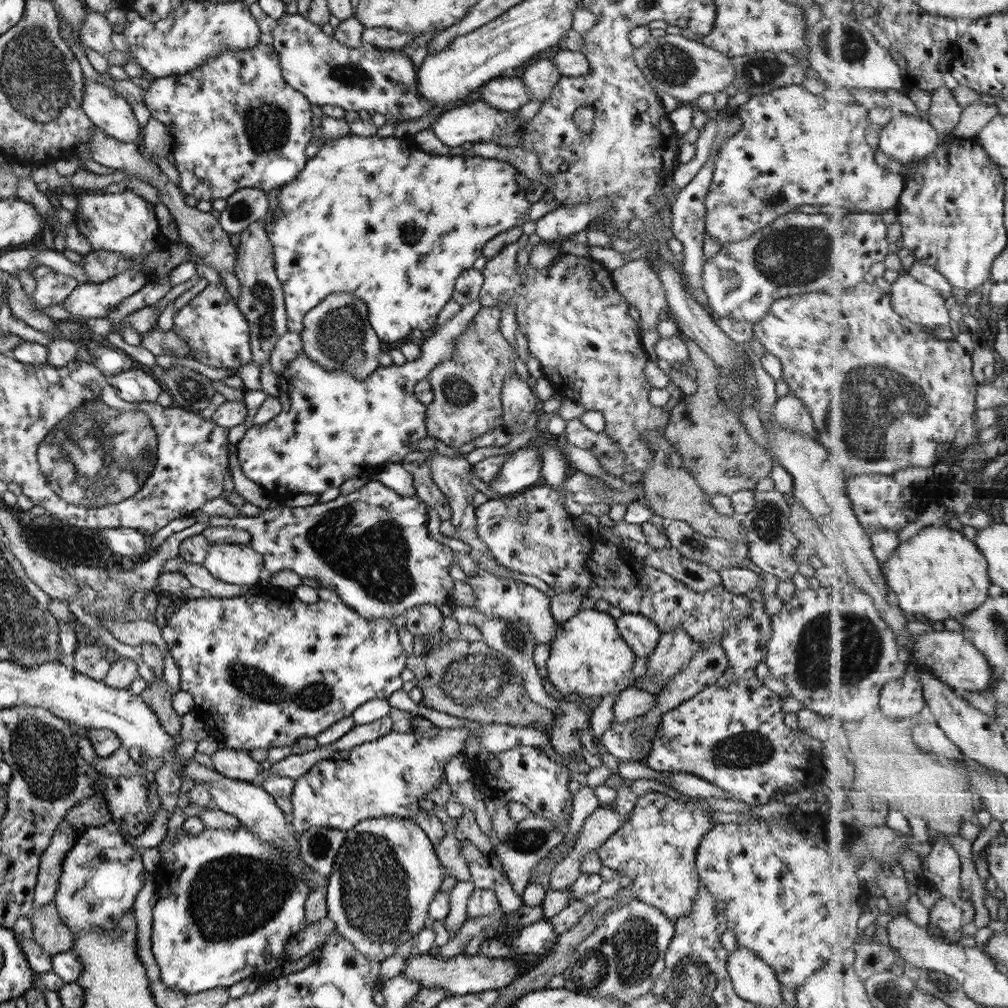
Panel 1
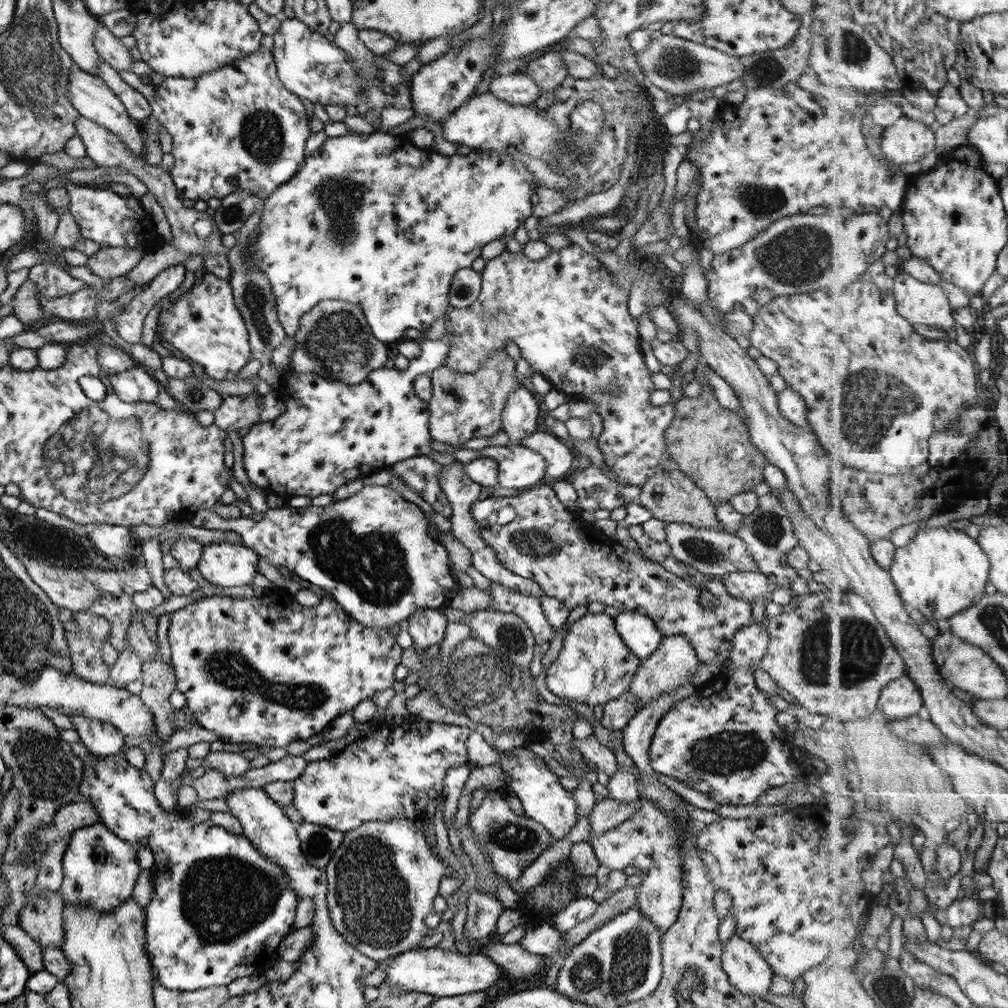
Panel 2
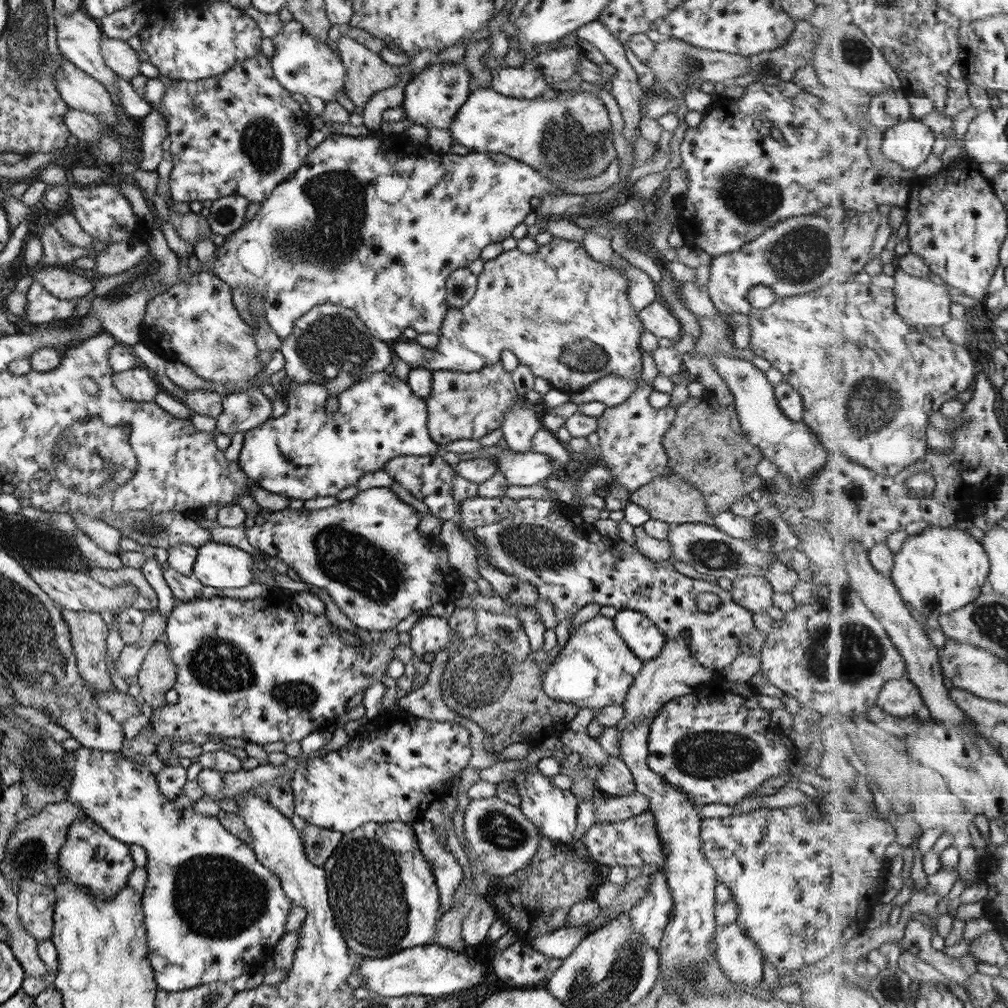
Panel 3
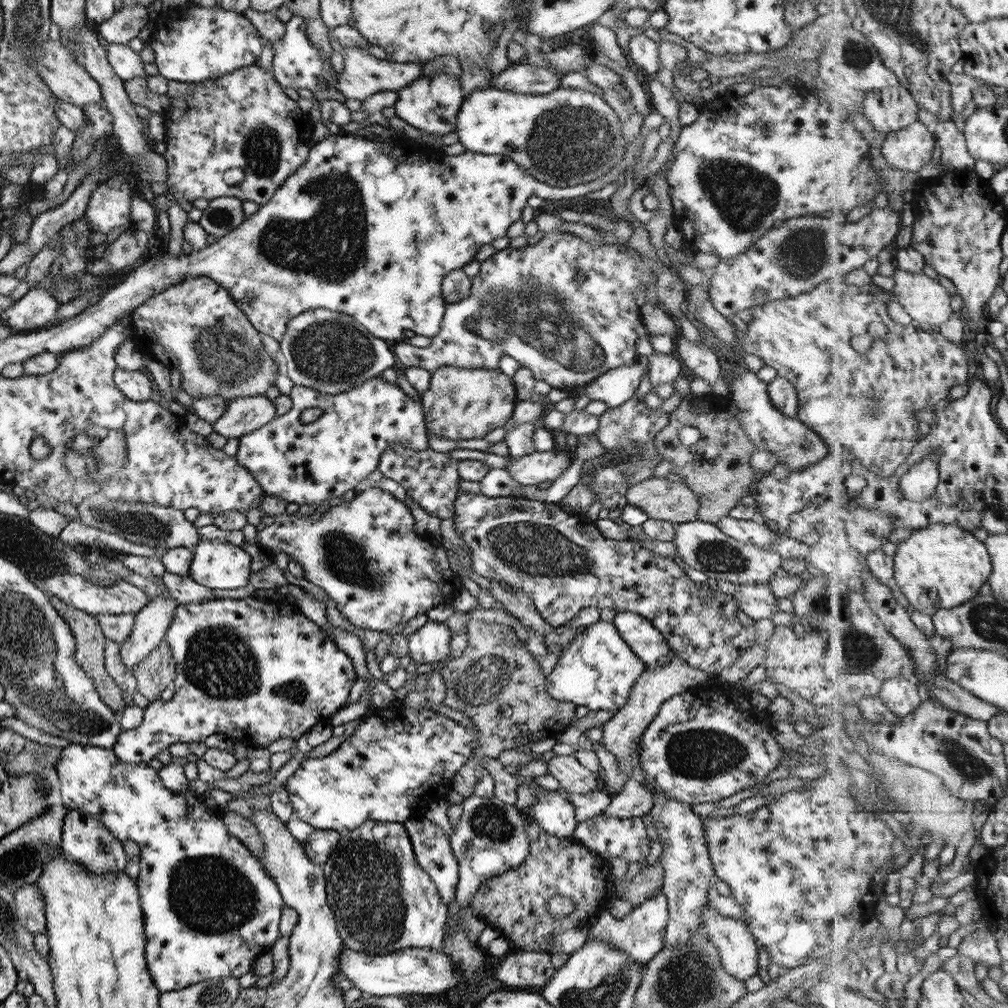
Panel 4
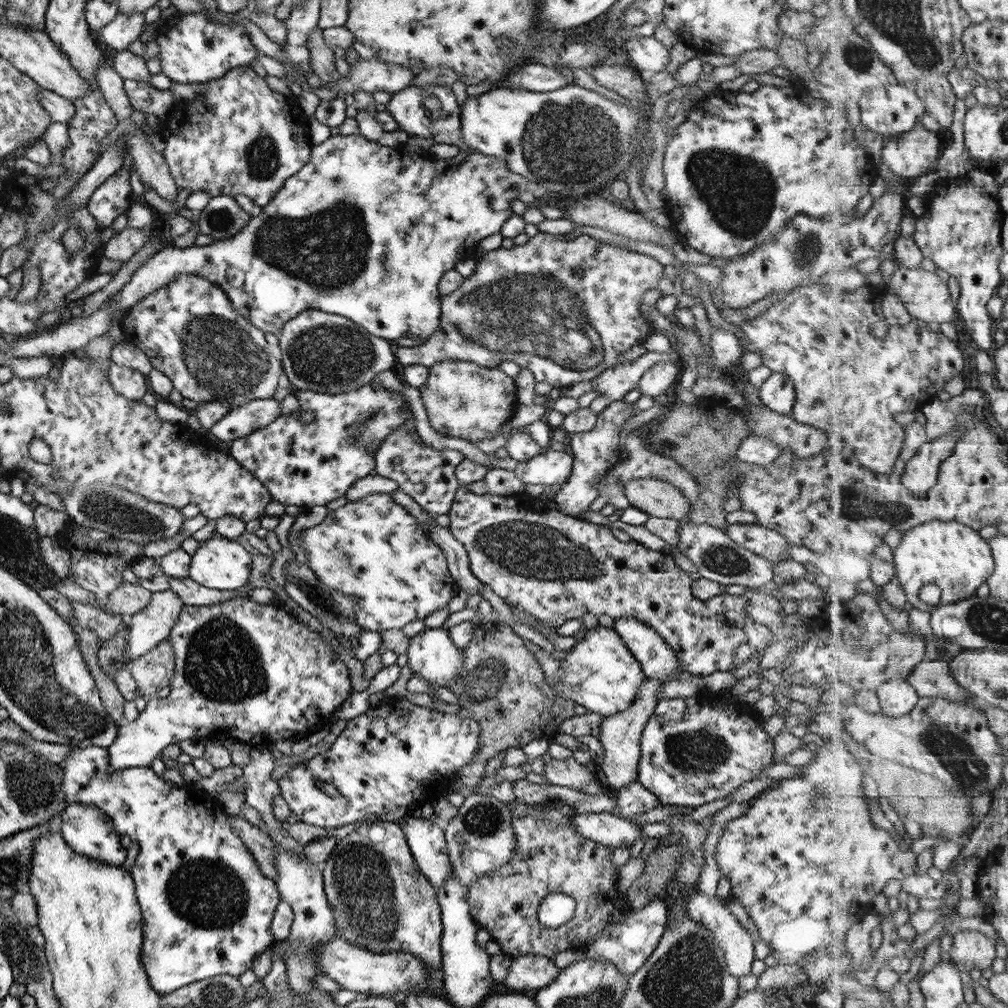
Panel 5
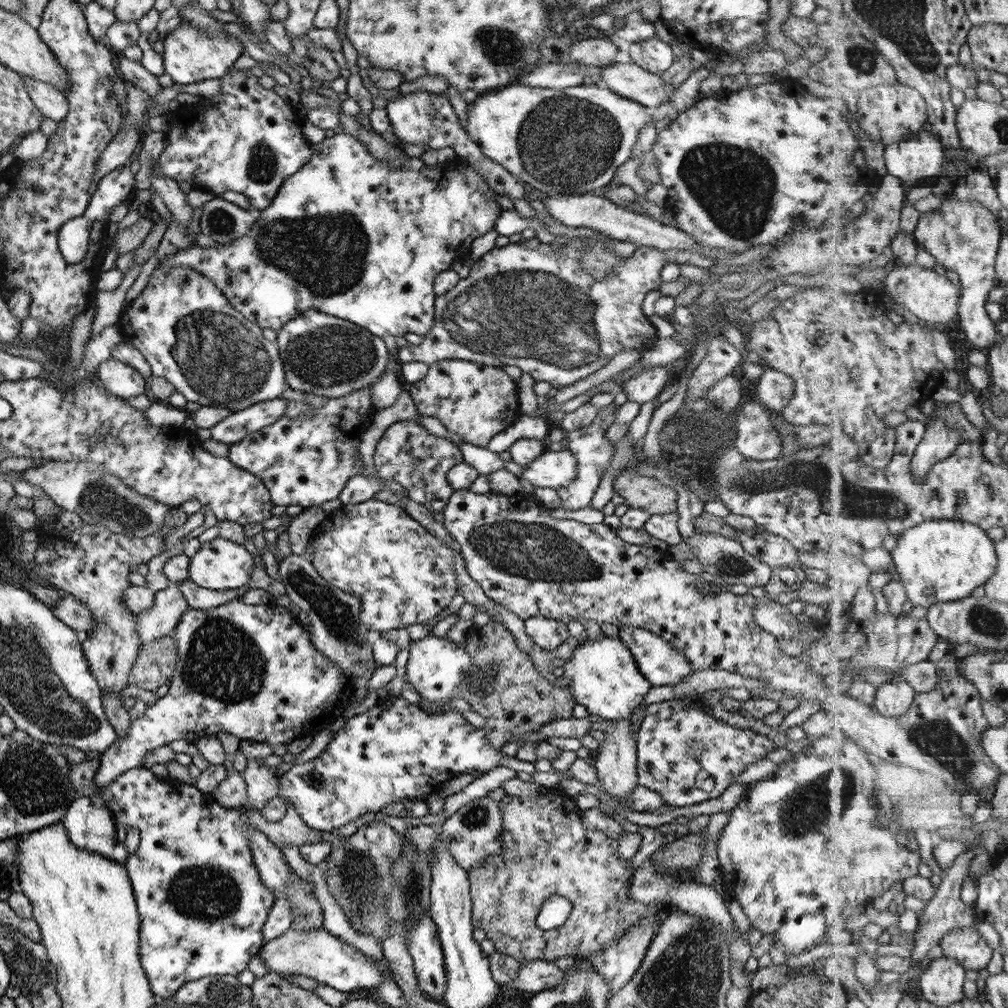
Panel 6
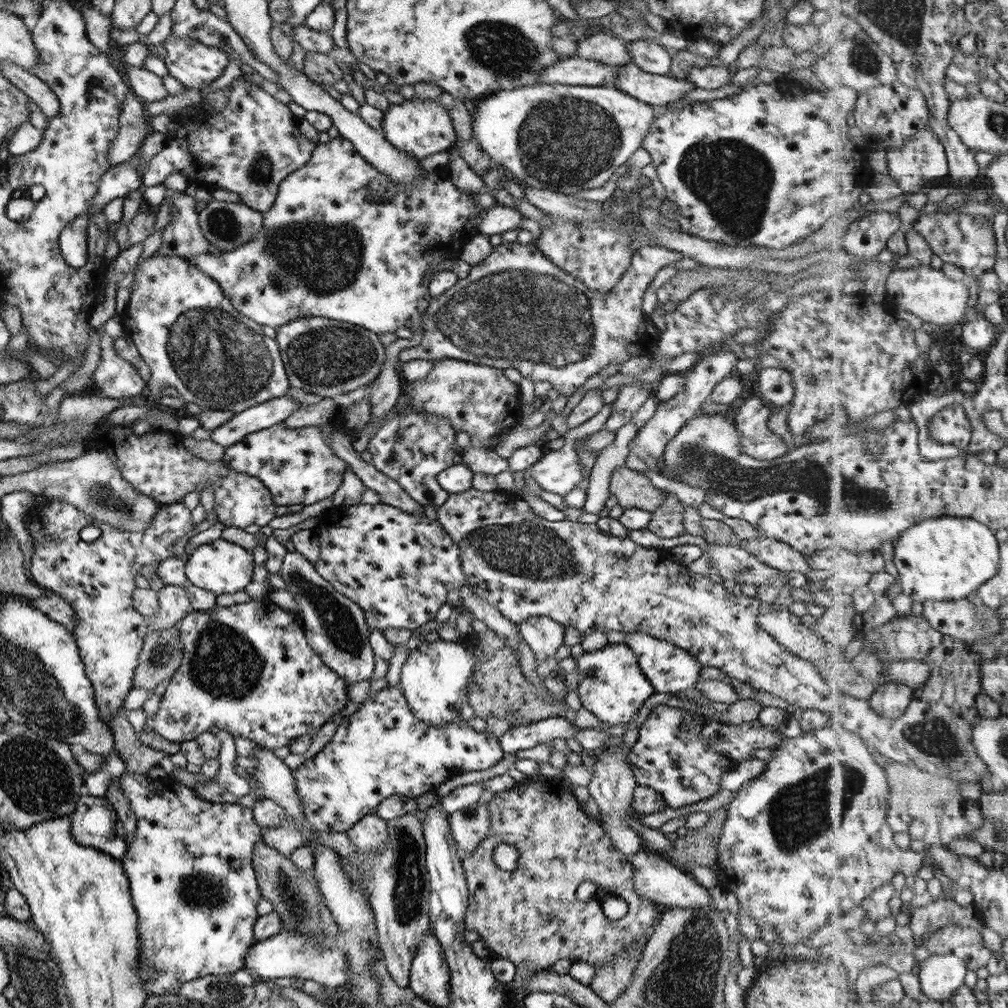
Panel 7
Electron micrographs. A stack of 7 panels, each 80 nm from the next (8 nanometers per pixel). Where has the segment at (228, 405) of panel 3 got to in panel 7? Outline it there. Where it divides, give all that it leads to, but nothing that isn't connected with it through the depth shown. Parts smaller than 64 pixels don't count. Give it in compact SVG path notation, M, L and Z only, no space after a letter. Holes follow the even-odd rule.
M283 395L247 407L241 412L234 413L234 416L225 425L211 431L210 439L226 449L239 442L246 434L261 431L283 422L300 405L305 404L300 404L287 395Z

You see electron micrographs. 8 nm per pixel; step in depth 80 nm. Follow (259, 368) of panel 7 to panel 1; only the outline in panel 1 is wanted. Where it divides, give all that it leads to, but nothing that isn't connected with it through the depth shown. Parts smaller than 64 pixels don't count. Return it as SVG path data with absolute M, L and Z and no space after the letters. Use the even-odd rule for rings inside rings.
M208 284L173 315L172 321L172 331L188 344L190 354L197 362L230 373L251 362L247 321L225 286Z

